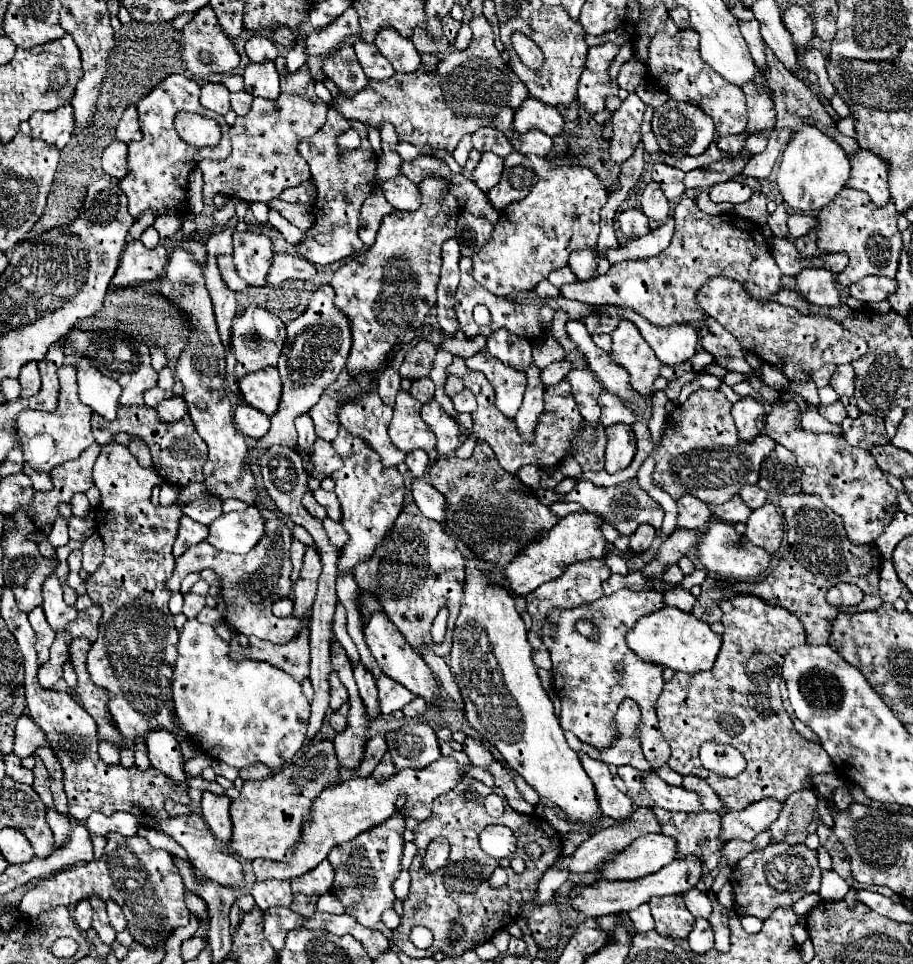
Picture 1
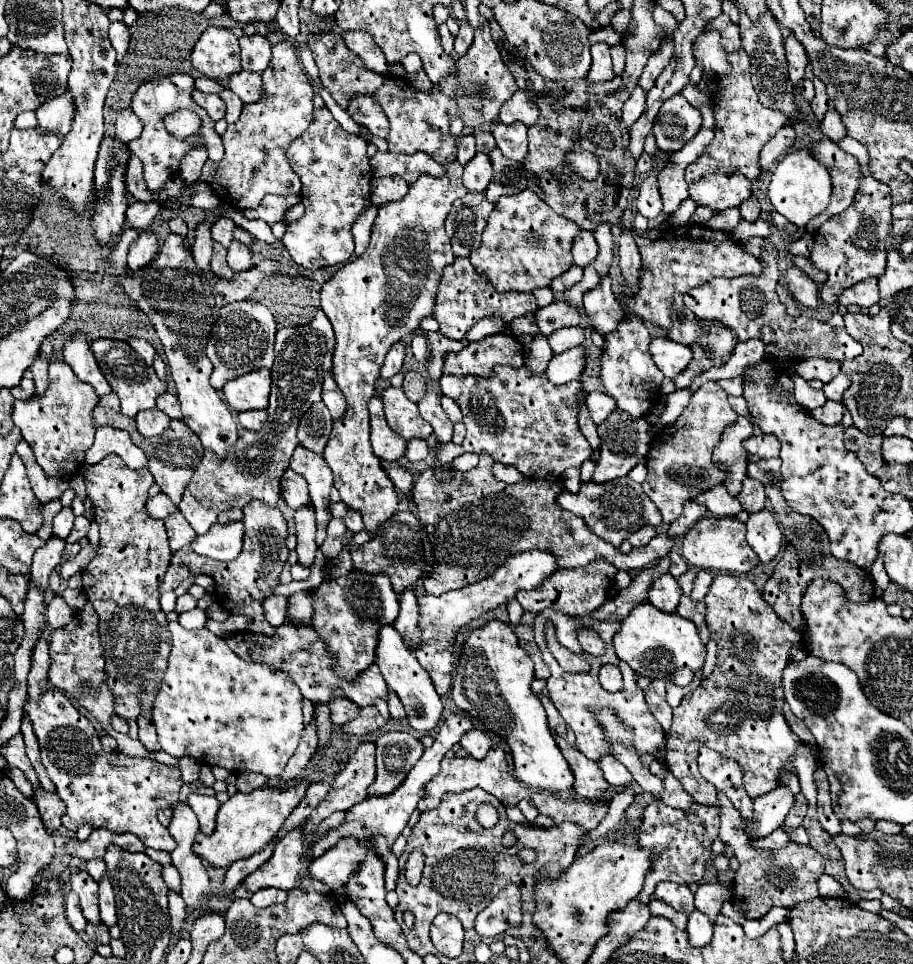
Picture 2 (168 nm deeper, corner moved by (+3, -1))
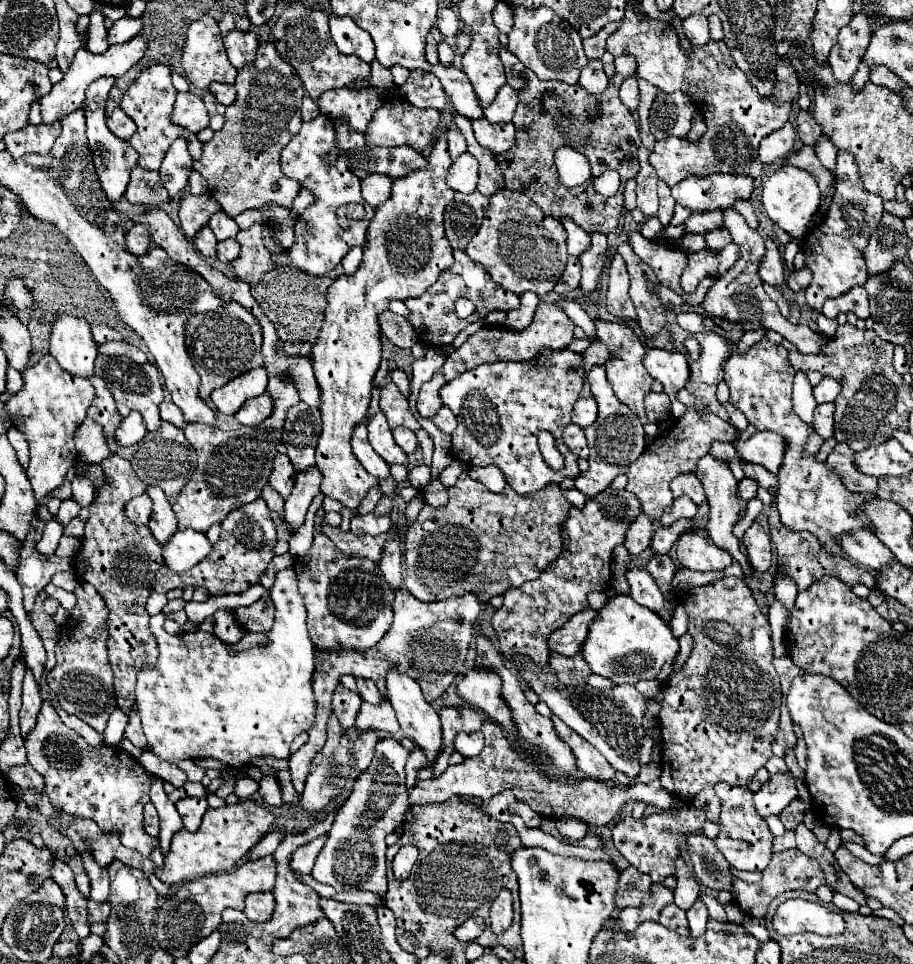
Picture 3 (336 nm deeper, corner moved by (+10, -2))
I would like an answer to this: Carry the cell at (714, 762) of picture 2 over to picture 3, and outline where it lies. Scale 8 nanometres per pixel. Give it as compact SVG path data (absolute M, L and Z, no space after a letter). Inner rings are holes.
M717 783L715 793L721 799L721 827L715 837L715 845L725 859L741 871L763 871L771 859L773 835L767 823L757 815L753 805L753 793L743 787L731 787L729 783Z

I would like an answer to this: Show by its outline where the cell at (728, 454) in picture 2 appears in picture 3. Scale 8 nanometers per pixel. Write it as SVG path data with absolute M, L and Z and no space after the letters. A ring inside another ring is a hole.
M705 455L703 459L699 459L695 475L703 483L707 499L709 499L709 523L707 523L707 531L709 531L711 539L715 539L715 545L723 547L735 561L739 561L741 567L743 567L743 571L745 571L745 575L751 577L753 569L749 567L745 555L739 551L739 539L733 535L733 525L739 521L739 513L741 513L739 499L737 499L737 479L733 477L731 469L727 467L727 461L717 459L713 455Z

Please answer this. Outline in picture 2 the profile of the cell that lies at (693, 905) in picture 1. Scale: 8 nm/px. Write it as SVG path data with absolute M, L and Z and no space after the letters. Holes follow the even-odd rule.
M660 882L650 896L652 900L664 900L668 906L672 906L678 912L692 914L694 908L694 894L688 890L688 886L678 886L674 882Z

